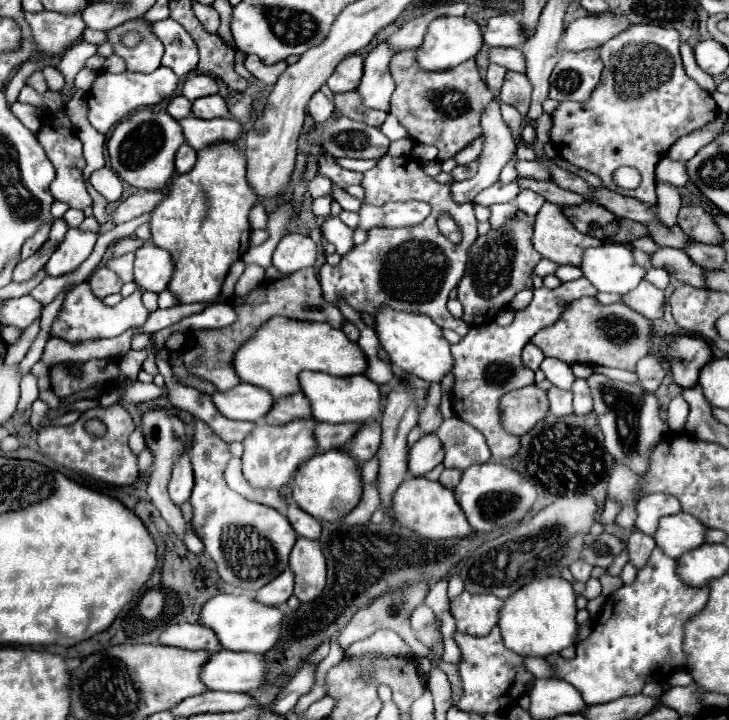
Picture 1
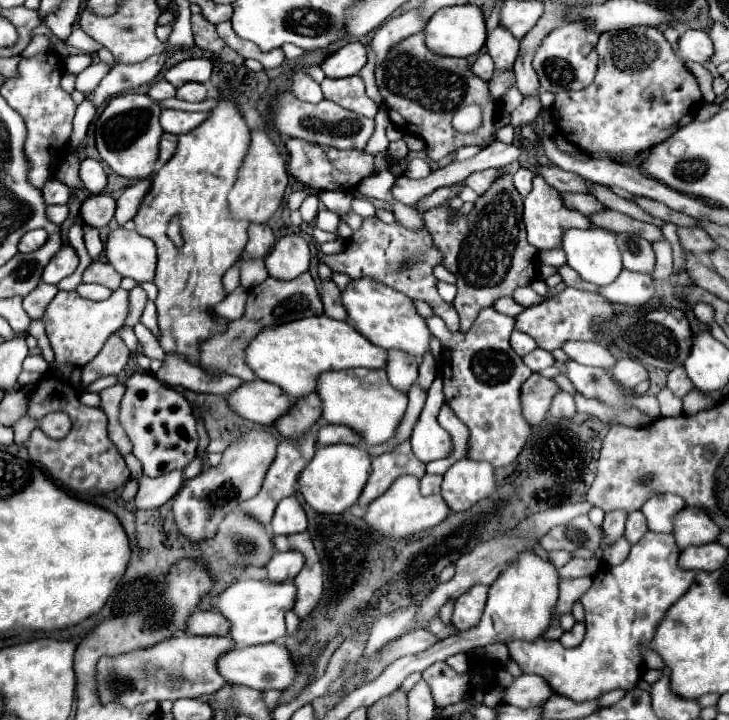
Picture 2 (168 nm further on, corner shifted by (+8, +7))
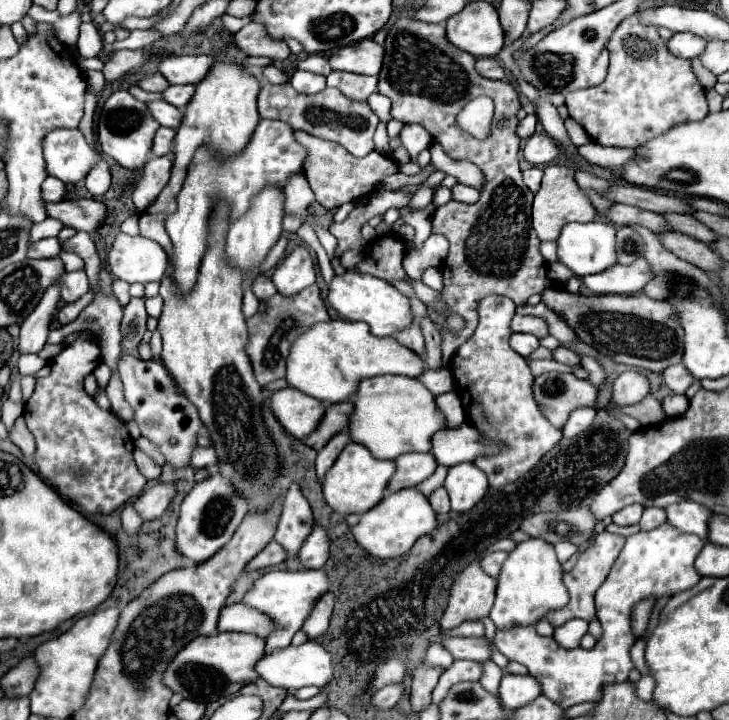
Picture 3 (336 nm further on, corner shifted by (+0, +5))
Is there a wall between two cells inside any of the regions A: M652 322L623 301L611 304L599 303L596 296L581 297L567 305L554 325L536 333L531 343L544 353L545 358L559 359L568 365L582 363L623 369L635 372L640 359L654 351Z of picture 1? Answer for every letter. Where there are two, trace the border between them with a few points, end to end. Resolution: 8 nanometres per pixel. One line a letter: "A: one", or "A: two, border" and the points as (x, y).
A: one

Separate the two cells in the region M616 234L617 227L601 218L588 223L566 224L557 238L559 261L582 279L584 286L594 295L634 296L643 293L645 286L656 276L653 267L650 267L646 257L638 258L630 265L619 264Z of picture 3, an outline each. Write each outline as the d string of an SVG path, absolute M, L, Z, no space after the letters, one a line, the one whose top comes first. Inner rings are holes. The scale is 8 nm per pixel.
M601 218L588 223L566 224L557 238L559 261L580 279L588 275L602 273L619 263L616 251L616 234L617 227Z
M643 257L630 265L618 263L602 273L585 276L582 282L594 295L634 296L643 293L655 276L653 267Z

